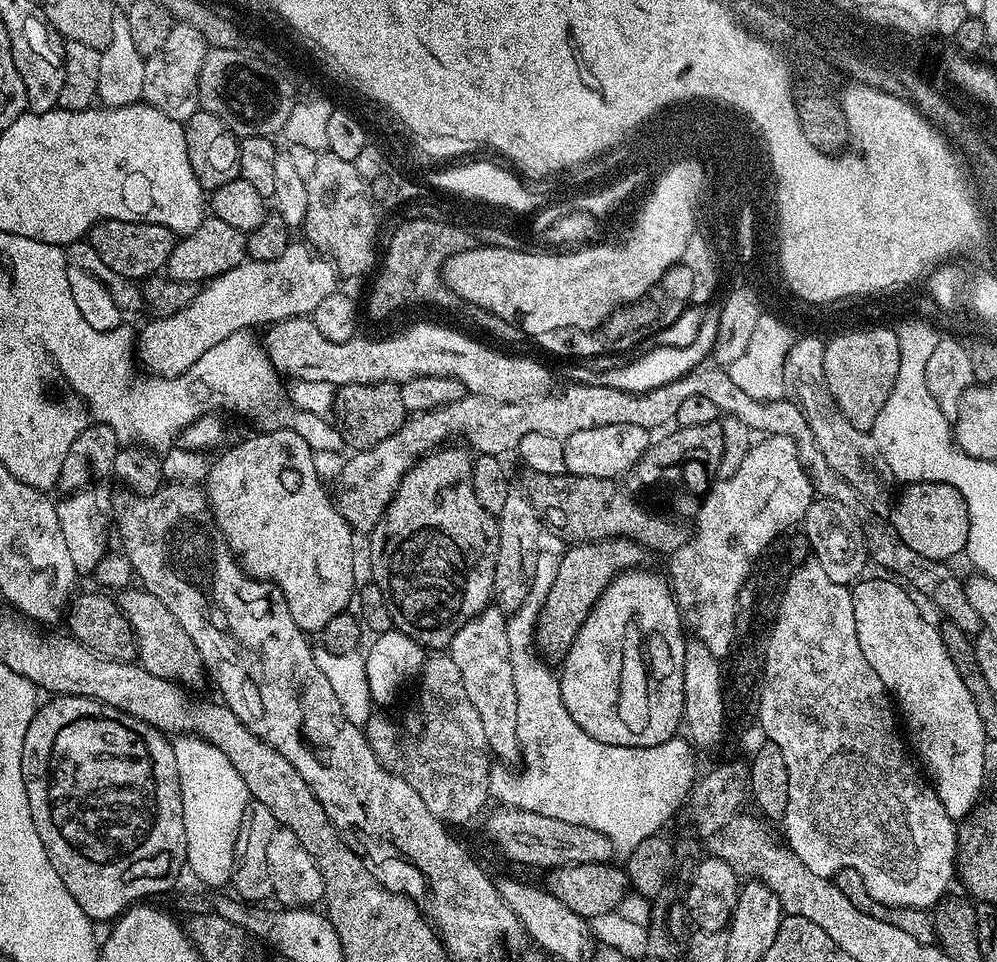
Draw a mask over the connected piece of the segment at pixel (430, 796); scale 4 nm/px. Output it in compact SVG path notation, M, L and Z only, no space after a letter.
M432 654L425 659L423 671L418 677L420 684L420 693L416 696L416 705L405 714L401 720L391 720L388 716L380 716L374 714L368 719L366 725L366 735L370 746L374 750L374 754L378 758L378 762L382 762L382 766L386 766L386 770L390 770L394 774L398 774L398 778L402 778L402 782L407 782L409 786L414 786L414 791L420 795L422 802L426 802L430 814L434 814L438 819L443 820L449 826L455 824L464 824L467 820L472 820L484 808L484 803L489 803L490 793L488 791L488 775L494 767L494 757L488 751L488 743L486 742L486 730L482 730L482 718L478 718L478 710L474 710L474 702L470 702L470 697L466 695L466 686L462 686L462 673L458 671L458 666L454 666L451 655L448 654Z

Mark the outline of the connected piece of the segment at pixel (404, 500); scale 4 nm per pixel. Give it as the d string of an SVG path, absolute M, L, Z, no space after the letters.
M441 446L427 456L420 457L404 475L396 497L389 502L388 510L384 513L384 541L372 564L371 579L379 585L382 594L386 594L394 628L408 635L425 650L447 649L454 634L458 634L466 622L473 620L494 600L492 587L498 558L496 517L478 503L474 494L473 453L464 446L448 447L452 446Z

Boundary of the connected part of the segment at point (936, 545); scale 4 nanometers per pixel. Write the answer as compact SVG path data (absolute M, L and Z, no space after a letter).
M922 482L905 485L900 491L888 518L892 530L902 542L910 550L935 561L948 562L961 555L969 538L969 511L958 490L945 483Z

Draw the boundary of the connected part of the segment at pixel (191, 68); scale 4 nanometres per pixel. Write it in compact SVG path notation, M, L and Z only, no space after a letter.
M173 24L166 43L156 51L156 58L145 68L146 78L142 78L143 103L154 106L154 110L162 110L166 118L181 122L201 111L198 78L208 49L205 38L197 36L189 28L178 28Z

